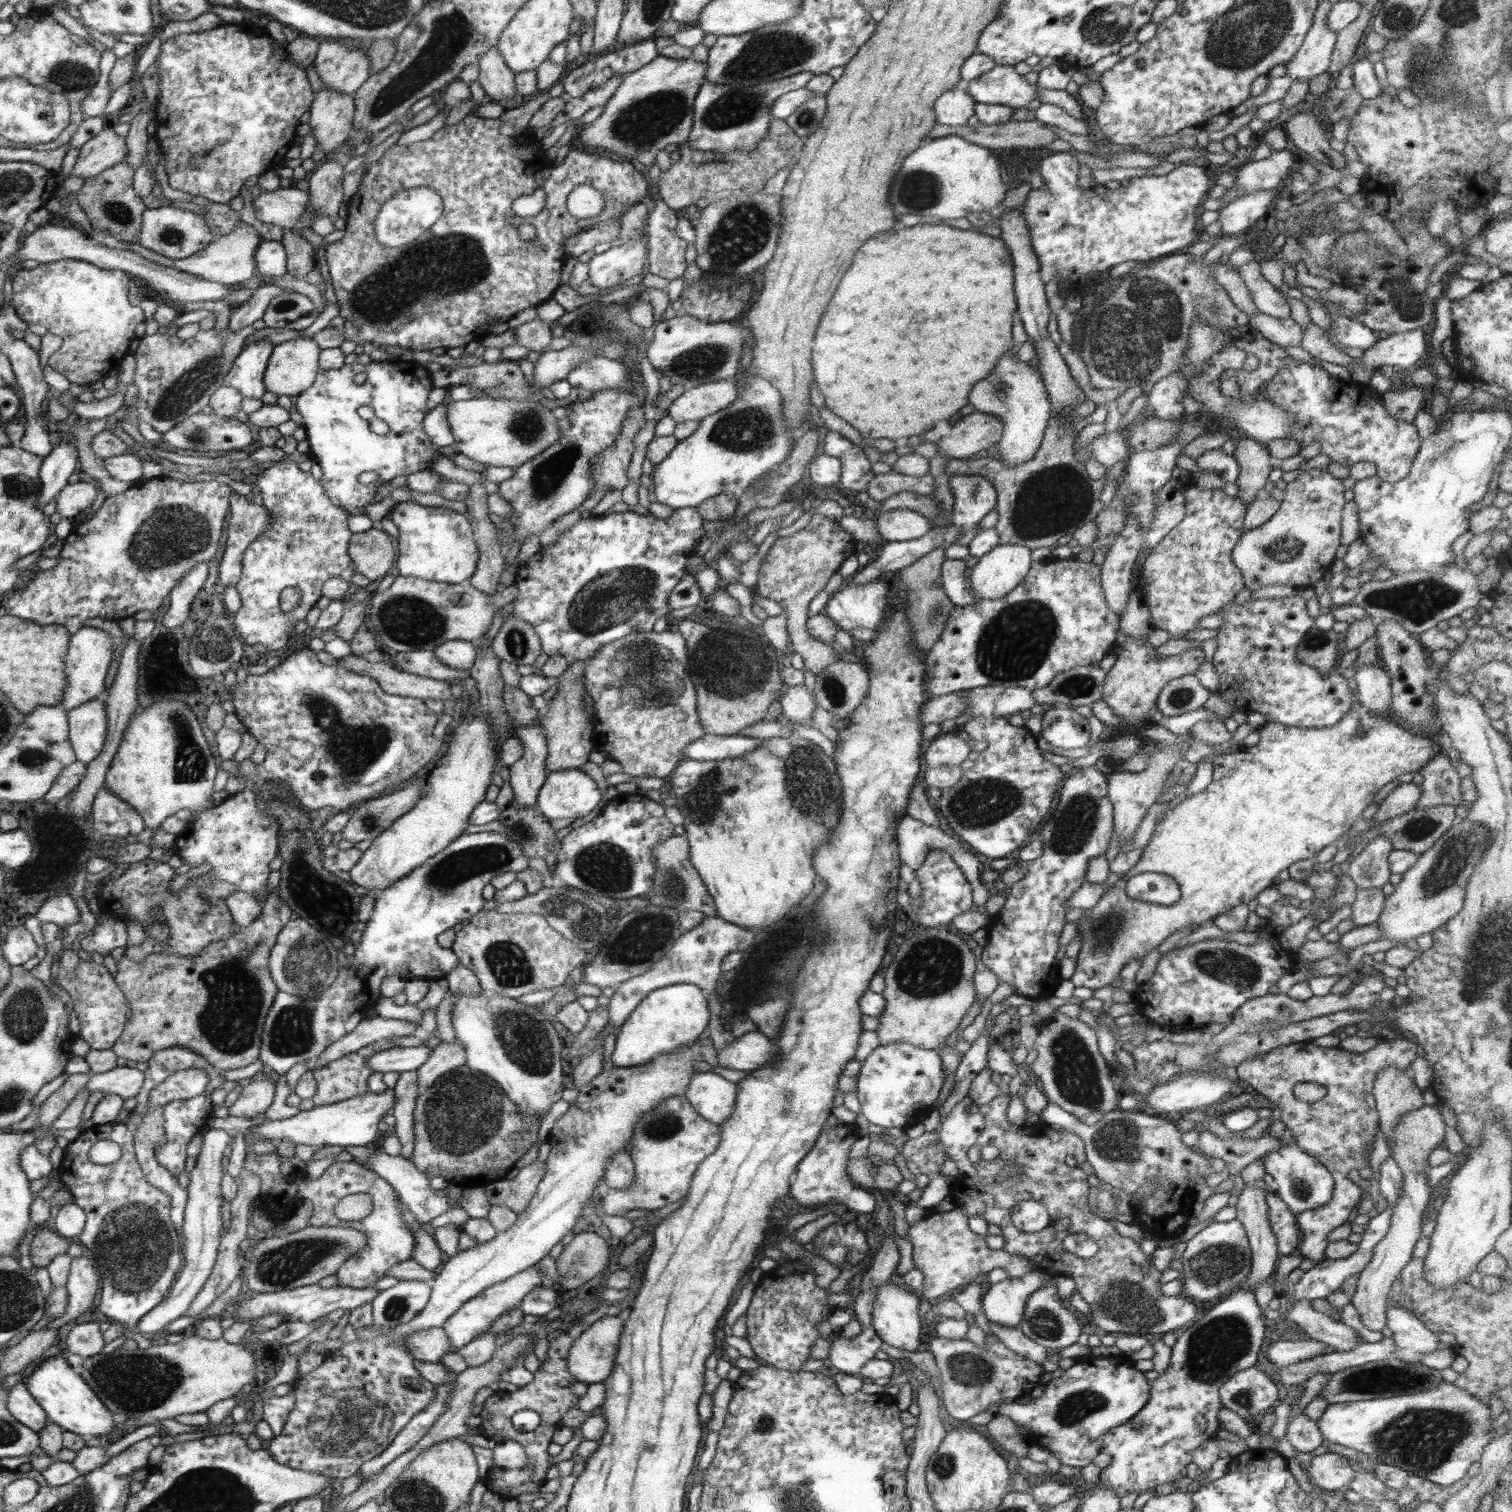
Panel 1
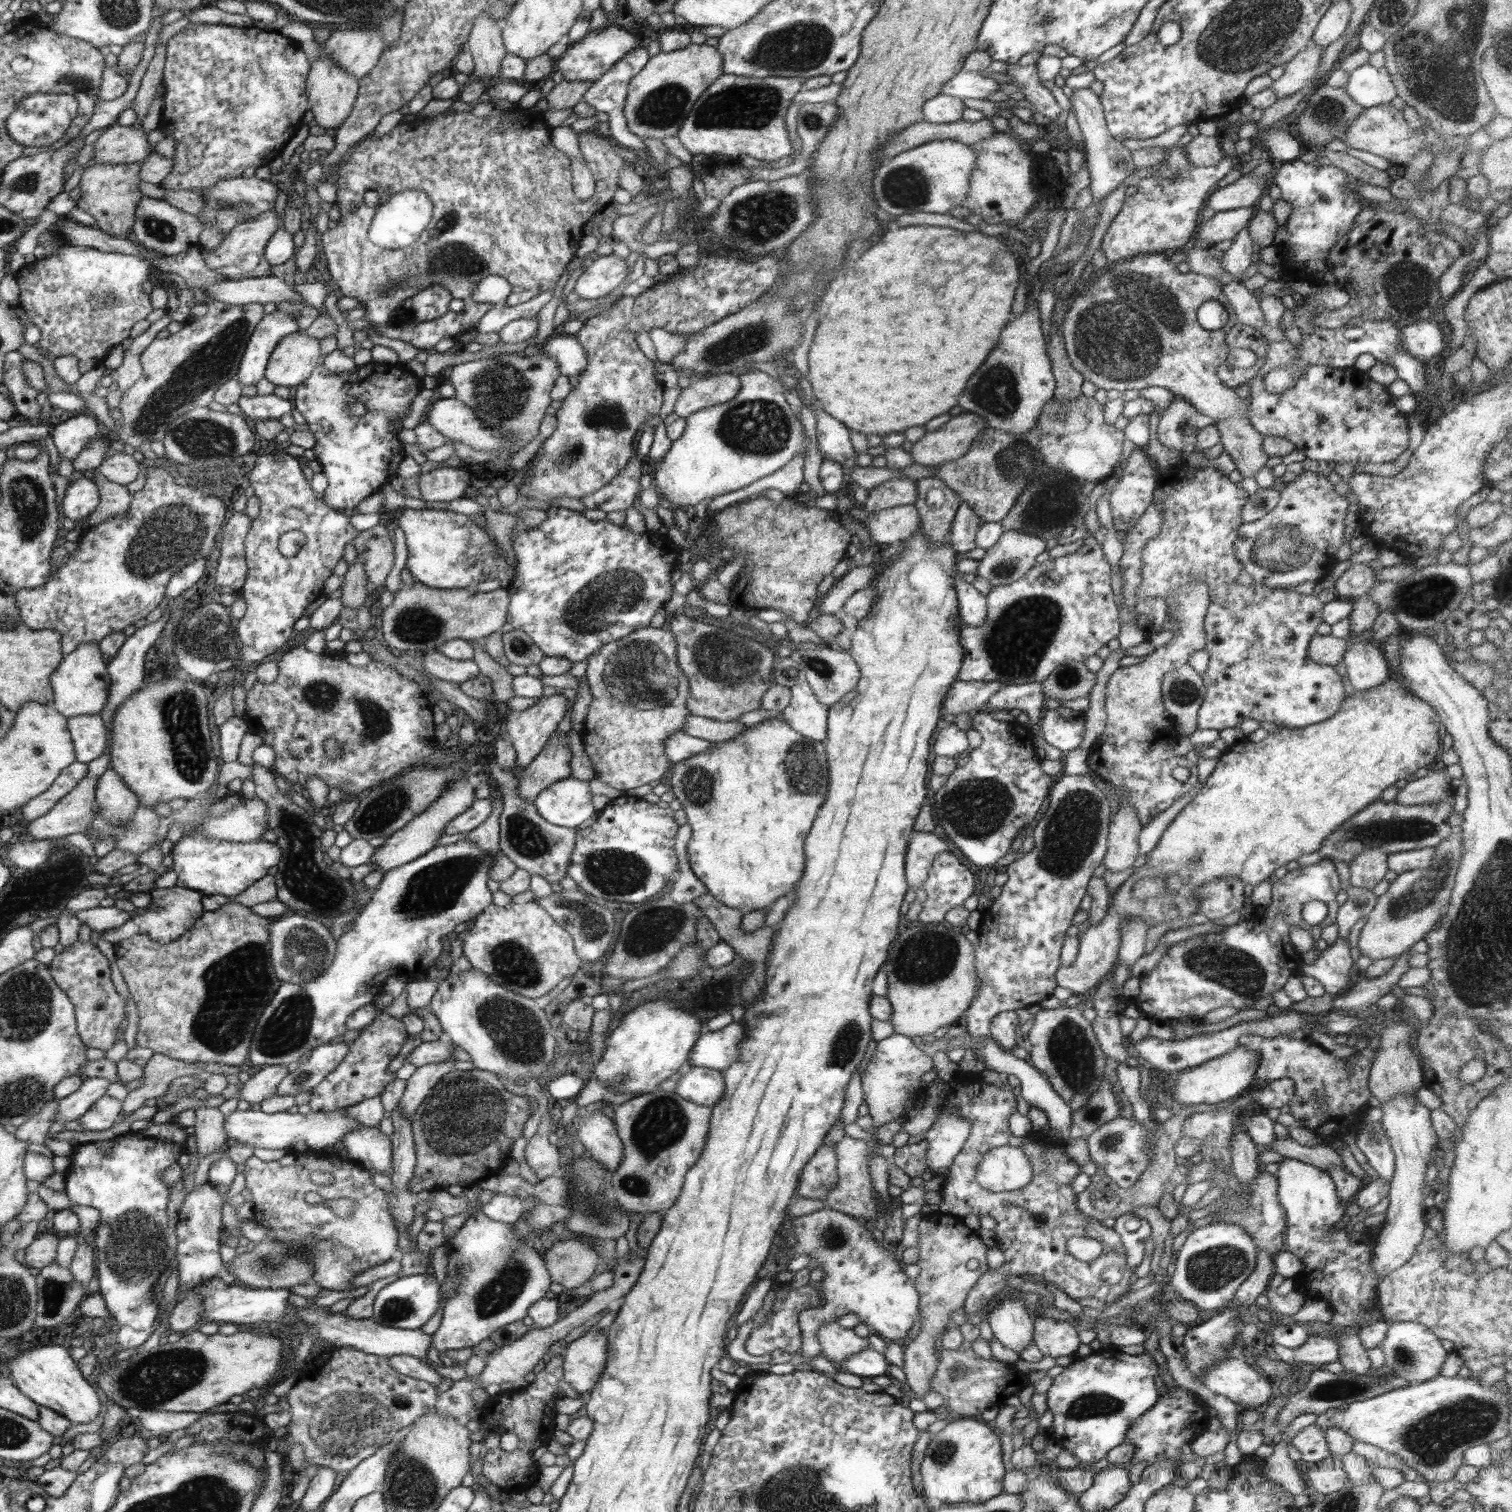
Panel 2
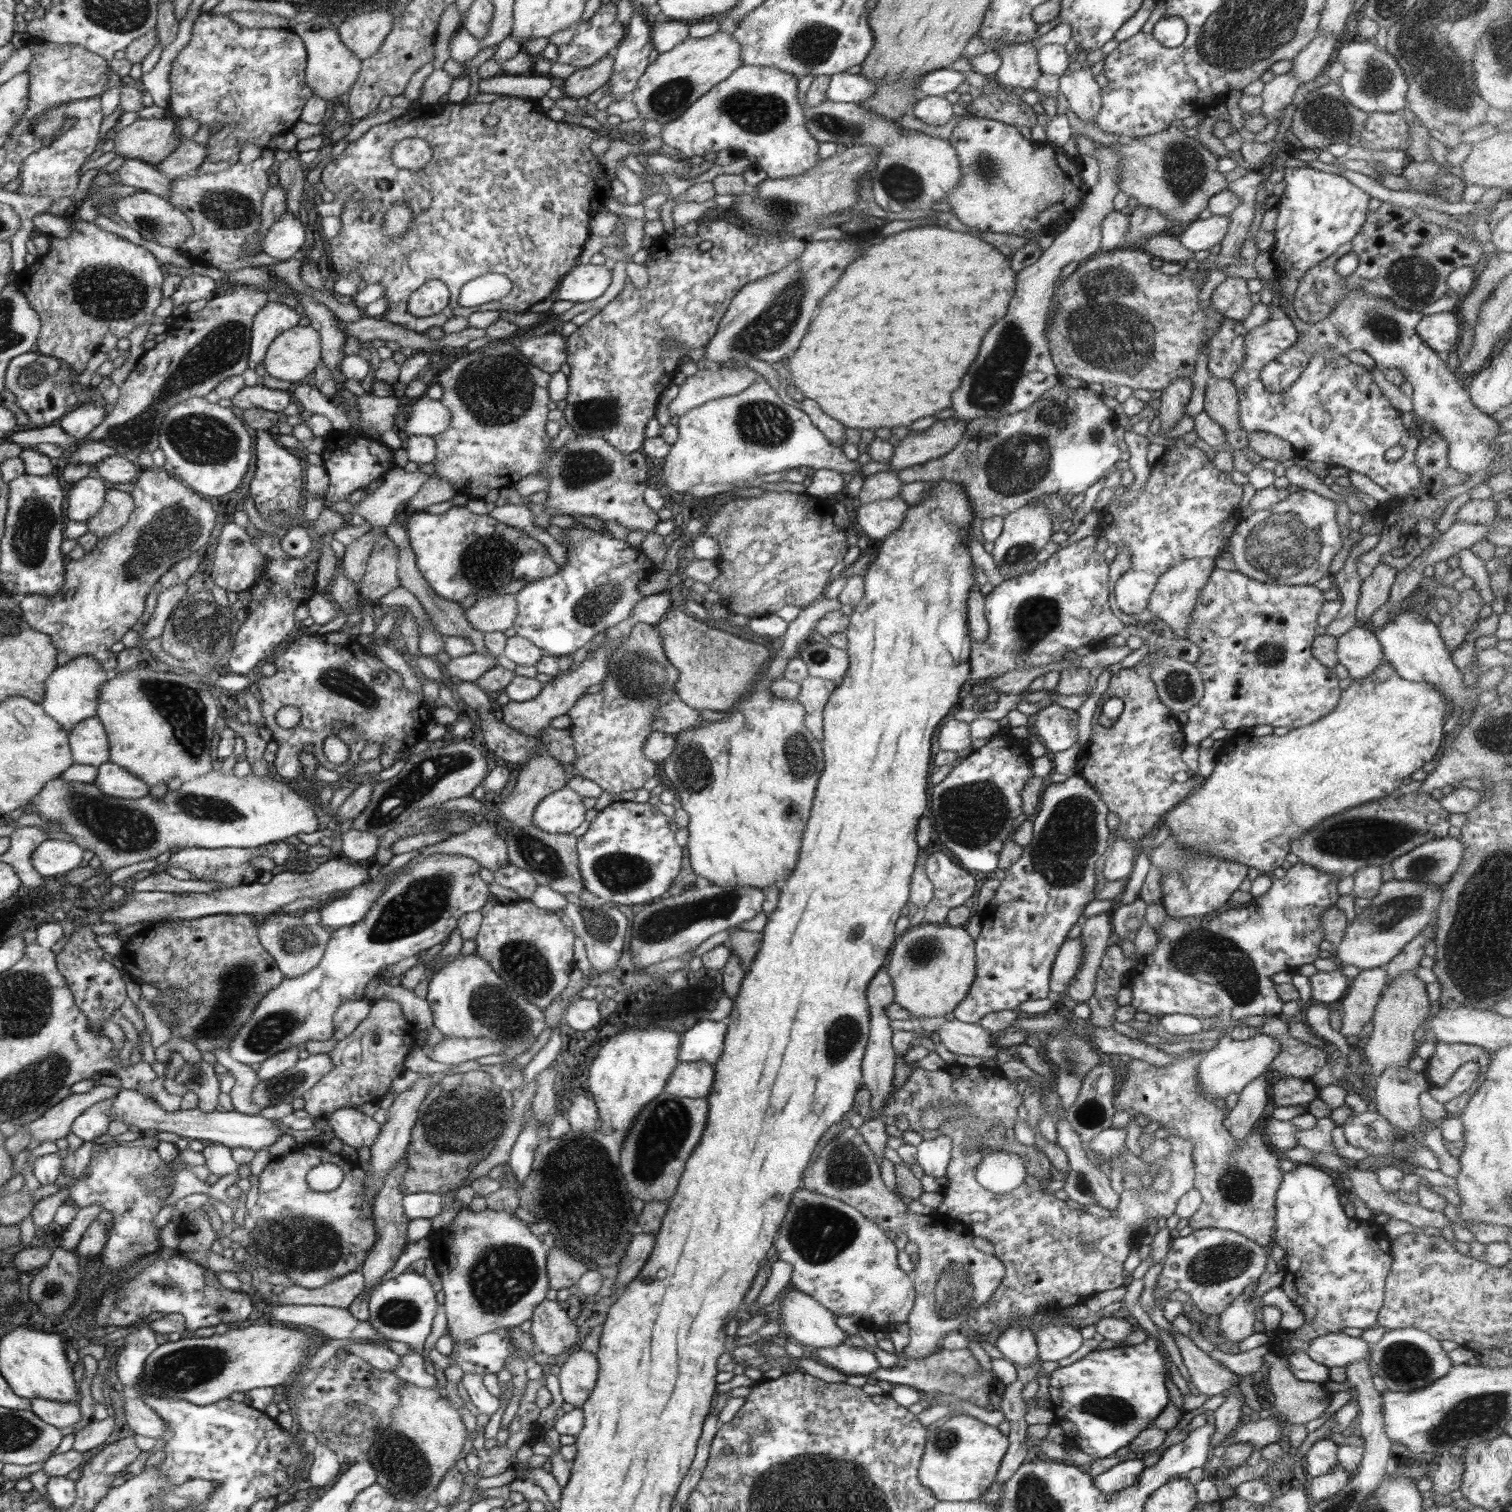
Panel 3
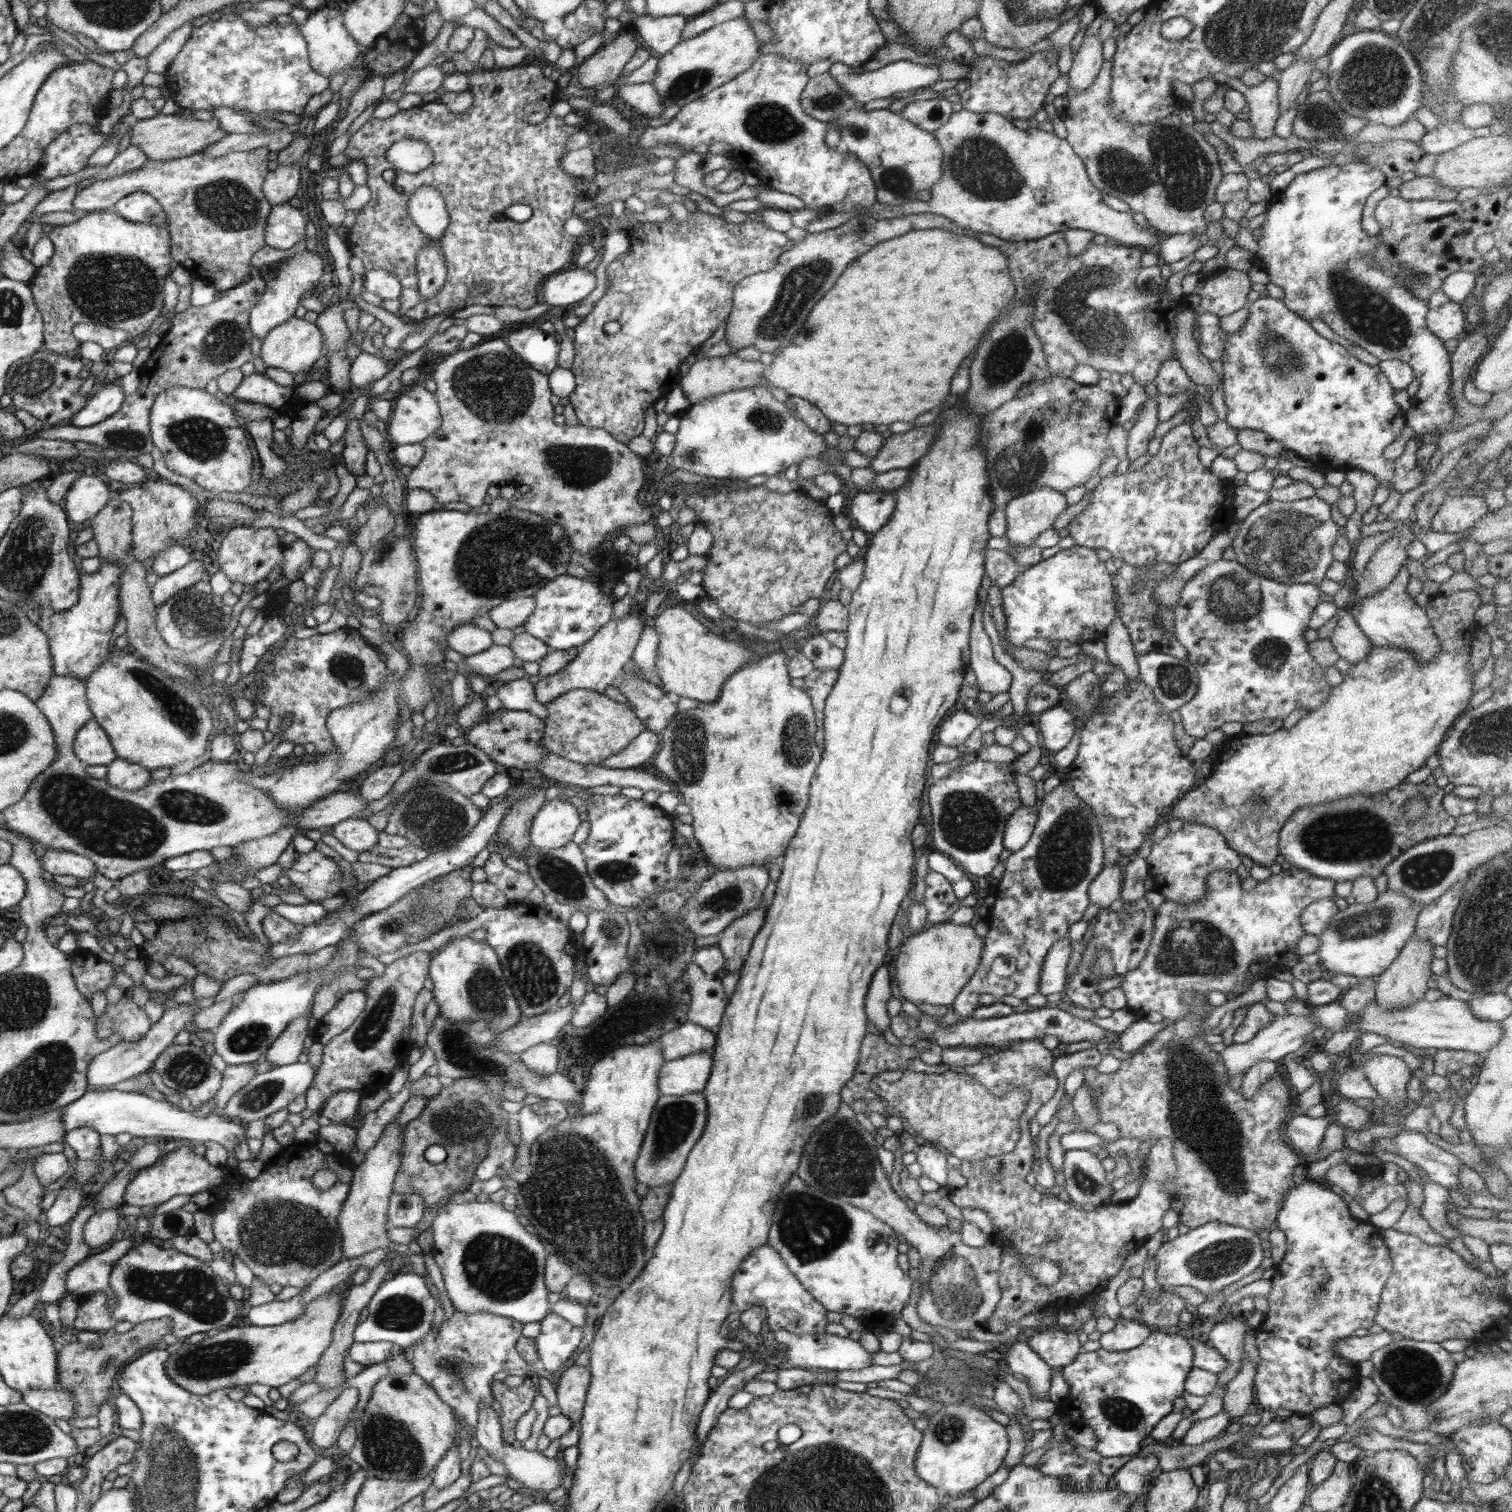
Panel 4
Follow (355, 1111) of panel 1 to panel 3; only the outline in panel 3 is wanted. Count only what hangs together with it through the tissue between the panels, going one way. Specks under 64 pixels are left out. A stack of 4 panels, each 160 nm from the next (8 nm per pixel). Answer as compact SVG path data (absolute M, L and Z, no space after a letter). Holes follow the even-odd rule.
M121 1087L115 1091L115 1101L110 1111L111 1120L122 1119L128 1126L138 1126L142 1133L148 1129L154 1129L158 1132L173 1132L180 1134L189 1140L210 1140L236 1148L243 1146L252 1150L262 1150L272 1146L280 1136L282 1131L274 1123L274 1119L266 1118L262 1115L242 1114L241 1111L214 1111L205 1112L200 1109L179 1109L174 1112L168 1112L162 1109L156 1101L148 1101L145 1095L138 1093L137 1090Z

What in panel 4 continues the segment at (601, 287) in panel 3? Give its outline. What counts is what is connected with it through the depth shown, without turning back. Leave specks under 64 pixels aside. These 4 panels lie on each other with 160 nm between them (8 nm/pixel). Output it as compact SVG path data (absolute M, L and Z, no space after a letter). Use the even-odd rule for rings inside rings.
M584 268L552 275L542 287L542 303L557 306L561 311L568 304L579 304L596 288L596 276Z

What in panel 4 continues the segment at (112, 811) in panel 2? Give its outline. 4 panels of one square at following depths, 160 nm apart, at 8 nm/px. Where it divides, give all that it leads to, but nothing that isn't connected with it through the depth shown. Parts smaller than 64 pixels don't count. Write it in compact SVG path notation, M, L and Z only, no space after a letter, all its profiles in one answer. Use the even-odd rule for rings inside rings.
M117 759L108 765L108 774L104 780L120 790L136 791L149 785L151 772L137 763Z

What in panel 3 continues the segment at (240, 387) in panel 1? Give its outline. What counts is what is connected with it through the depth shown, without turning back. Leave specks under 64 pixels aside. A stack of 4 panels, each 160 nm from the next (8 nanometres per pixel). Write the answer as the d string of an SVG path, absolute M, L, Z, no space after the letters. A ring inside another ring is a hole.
M271 297L269 305L256 315L253 329L253 346L250 349L250 370L265 360L269 346L286 331L294 329L300 322L300 314Z

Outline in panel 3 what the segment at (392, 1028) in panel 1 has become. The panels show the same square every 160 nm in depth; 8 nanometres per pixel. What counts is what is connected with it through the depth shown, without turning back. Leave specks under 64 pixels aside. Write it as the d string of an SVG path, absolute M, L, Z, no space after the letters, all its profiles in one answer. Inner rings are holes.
M329 1053L311 1054L306 1059L298 1060L292 1069L286 1070L285 1073L268 1080L258 1080L252 1091L252 1102L257 1104L261 1110L267 1106L274 1106L284 1103L291 1103L295 1098L301 1098L303 1094L310 1090L317 1082L326 1076L326 1073L335 1068Z

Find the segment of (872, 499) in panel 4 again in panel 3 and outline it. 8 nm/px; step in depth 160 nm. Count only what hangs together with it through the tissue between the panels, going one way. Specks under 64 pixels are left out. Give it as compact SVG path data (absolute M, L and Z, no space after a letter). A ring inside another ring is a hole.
M900 498L877 500L860 505L856 510L859 534L883 540L902 526L910 505Z

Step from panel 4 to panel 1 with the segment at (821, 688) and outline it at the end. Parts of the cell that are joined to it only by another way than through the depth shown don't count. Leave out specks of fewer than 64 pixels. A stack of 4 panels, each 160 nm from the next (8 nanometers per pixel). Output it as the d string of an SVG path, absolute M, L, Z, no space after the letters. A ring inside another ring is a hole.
M805 685L786 686L784 693L778 698L782 706L782 714L792 723L813 721L815 698L806 689Z

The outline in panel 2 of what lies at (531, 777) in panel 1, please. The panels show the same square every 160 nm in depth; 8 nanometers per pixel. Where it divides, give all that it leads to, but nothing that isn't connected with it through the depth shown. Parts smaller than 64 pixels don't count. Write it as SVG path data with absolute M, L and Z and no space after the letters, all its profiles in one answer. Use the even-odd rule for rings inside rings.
M558 690L555 695L550 697L540 697L525 711L512 711L508 715L504 722L504 728L506 728L509 742L517 754L515 767L520 767L524 771L538 757L538 754L541 754L541 750L548 745L552 733L556 731L568 708L570 708L568 699Z

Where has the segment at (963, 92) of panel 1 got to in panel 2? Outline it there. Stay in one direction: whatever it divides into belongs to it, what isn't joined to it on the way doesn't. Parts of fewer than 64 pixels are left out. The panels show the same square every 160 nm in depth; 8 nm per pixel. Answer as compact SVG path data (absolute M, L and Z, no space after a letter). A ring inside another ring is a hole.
M940 93L926 101L923 106L924 118L934 124L948 124L962 121L965 102L961 98Z

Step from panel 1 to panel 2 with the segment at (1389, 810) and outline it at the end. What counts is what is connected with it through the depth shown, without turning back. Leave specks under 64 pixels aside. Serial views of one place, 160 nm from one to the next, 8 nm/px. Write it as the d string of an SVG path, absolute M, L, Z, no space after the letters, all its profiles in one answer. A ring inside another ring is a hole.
M1432 766L1429 774L1408 782L1399 789L1395 803L1403 806L1417 806L1439 802L1446 798L1446 788L1450 786L1452 778L1448 775L1445 766Z

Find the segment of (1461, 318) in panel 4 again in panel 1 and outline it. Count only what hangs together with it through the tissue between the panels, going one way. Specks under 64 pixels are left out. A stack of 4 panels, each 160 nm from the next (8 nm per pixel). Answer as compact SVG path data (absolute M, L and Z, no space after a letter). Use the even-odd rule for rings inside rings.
M1422 329L1382 336L1376 345L1364 351L1362 357L1353 360L1351 380L1359 384L1369 384L1371 374L1384 365L1398 367L1401 371L1414 368L1424 352L1426 334Z

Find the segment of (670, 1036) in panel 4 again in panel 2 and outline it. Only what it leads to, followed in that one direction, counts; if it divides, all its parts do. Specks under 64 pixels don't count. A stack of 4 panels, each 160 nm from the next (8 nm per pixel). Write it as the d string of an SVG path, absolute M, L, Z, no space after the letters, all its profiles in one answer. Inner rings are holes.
M732 1021L718 1031L703 1029L689 1056L691 1066L724 1071L739 1059L745 1026Z

